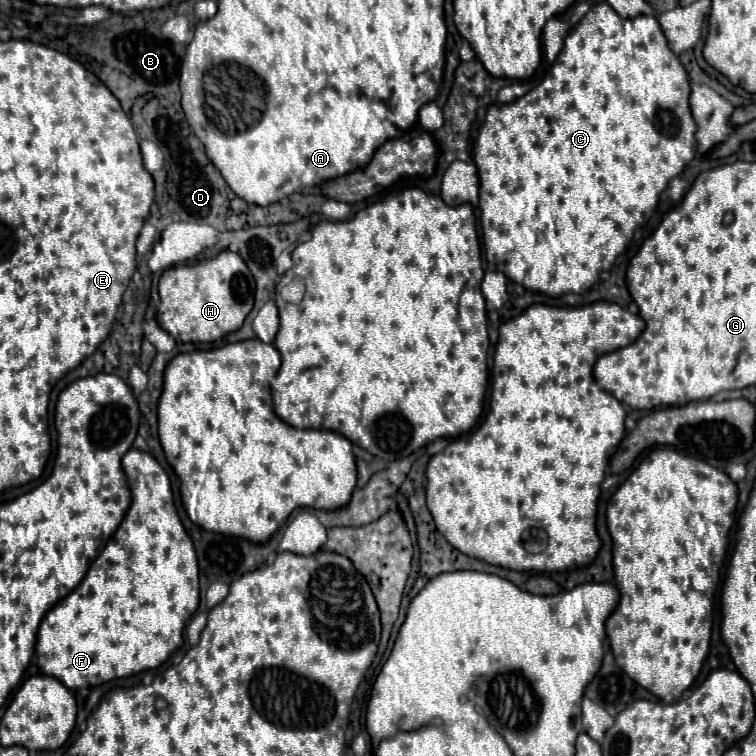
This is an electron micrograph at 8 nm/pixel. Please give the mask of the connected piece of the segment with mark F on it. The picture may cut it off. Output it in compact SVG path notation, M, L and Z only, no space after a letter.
M129 449L121 463L133 495L131 507L105 549L91 563L83 581L43 617L37 633L39 667L43 673L59 677L69 689L95 687L117 677L129 677L141 669L155 669L181 647L185 625L199 605L197 555L179 521L165 469L151 453L139 449Z

